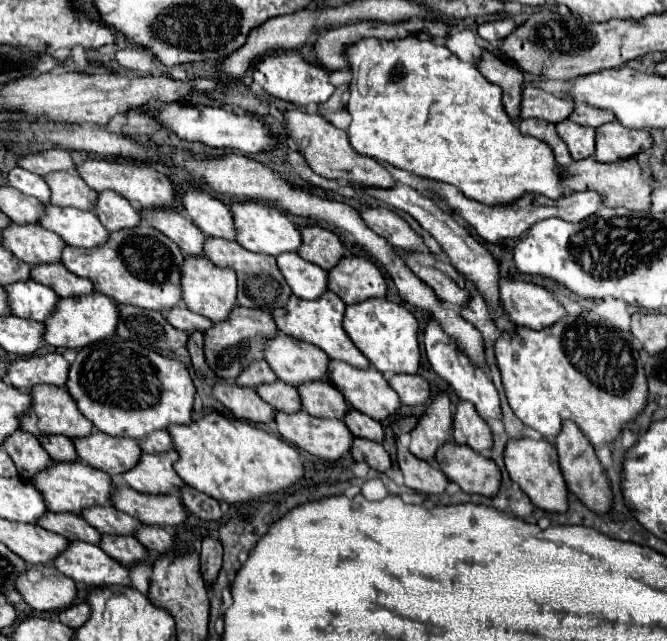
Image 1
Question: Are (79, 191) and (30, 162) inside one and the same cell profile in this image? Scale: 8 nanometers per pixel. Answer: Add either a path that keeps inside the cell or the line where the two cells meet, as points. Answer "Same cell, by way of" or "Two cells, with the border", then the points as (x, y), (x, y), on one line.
Two cells, with the border (45, 177), (49, 172), (74, 170)

